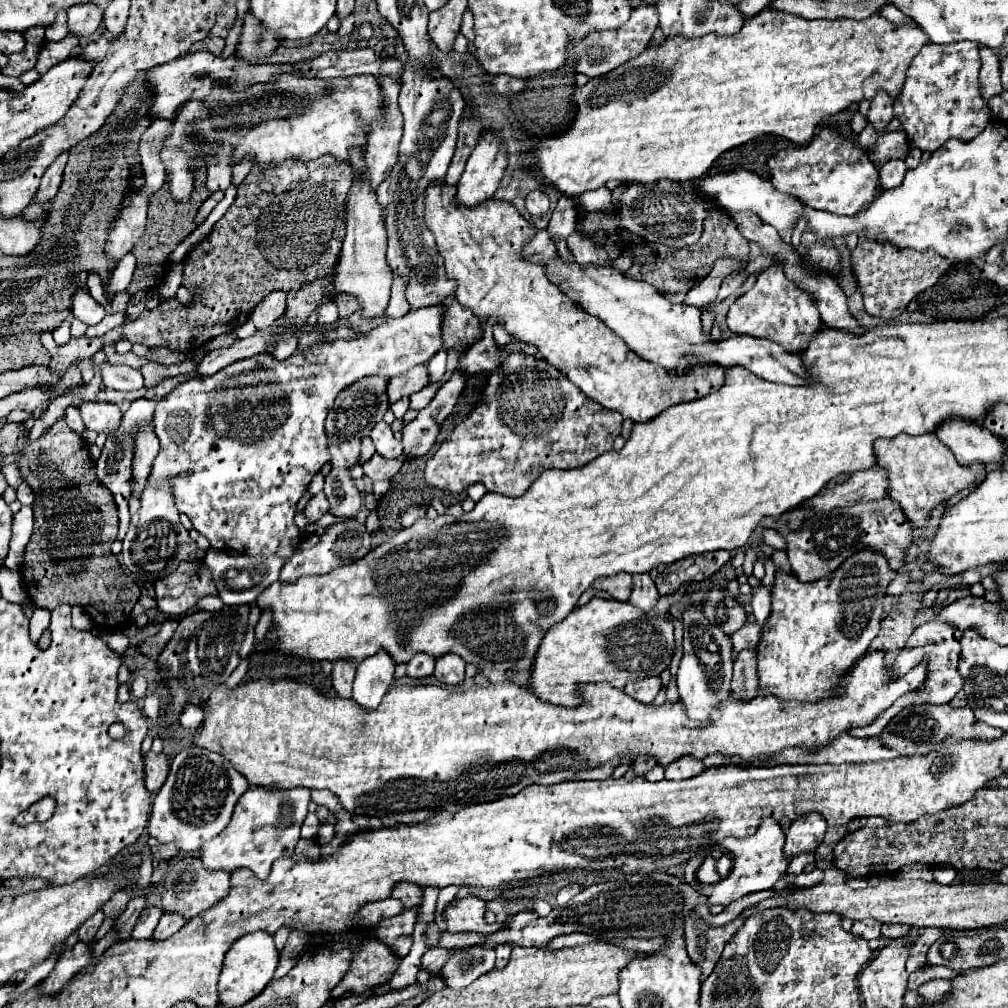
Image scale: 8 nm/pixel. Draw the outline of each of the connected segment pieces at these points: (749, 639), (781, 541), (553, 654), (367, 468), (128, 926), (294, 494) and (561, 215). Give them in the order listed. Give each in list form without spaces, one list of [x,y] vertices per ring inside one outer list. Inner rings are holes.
[[[748,623],[744,625],[738,633],[732,635],[732,643],[734,643],[734,657],[738,651],[742,649],[756,649],[758,641],[762,635],[762,627],[758,623]]]
[[[764,529],[764,542],[776,550],[787,550],[785,539],[773,529]]]
[[[592,597],[586,605],[576,607],[564,621],[552,625],[532,661],[528,691],[540,701],[556,705],[578,705],[576,685],[606,681],[622,689],[630,681],[660,675],[670,667],[674,655],[674,627],[666,619],[656,619],[614,599]]]
[[[378,453],[362,465],[364,475],[370,477],[372,481],[392,479],[400,471],[400,467],[402,467],[402,461],[400,459],[386,459],[386,457],[378,455]]]
[[[146,895],[134,897],[134,899],[128,903],[126,911],[120,915],[120,919],[118,919],[118,923],[116,923],[116,929],[118,929],[118,933],[120,933],[120,939],[128,939],[128,935],[130,935],[134,923],[136,923],[136,919],[138,919],[138,915],[140,915],[140,911],[146,907],[146,899],[148,899]]]
[[[434,305],[434,307],[422,307],[418,311],[410,311],[408,315],[400,317],[400,319],[386,319],[380,327],[372,329],[366,335],[360,335],[352,341],[334,341],[330,345],[322,345],[322,347],[312,347],[310,351],[304,351],[302,355],[294,353],[292,357],[284,359],[284,361],[276,361],[272,355],[254,355],[250,359],[242,359],[238,363],[232,363],[230,367],[218,371],[218,375],[212,375],[210,379],[188,379],[182,381],[174,391],[170,391],[160,403],[158,409],[154,413],[154,429],[156,435],[160,439],[160,453],[154,459],[152,465],[152,475],[150,479],[162,479],[166,475],[176,475],[174,481],[174,495],[176,495],[176,507],[180,513],[186,513],[194,525],[194,529],[204,535],[210,541],[212,549],[218,551],[232,551],[232,553],[242,553],[242,555],[250,555],[250,557],[272,557],[278,555],[284,561],[288,561],[300,547],[300,529],[294,523],[294,515],[296,515],[296,503],[298,499],[304,495],[304,491],[310,485],[310,479],[316,475],[316,471],[320,471],[320,467],[324,463],[328,463],[328,451],[326,451],[326,433],[324,433],[324,419],[330,411],[330,407],[334,405],[334,399],[338,397],[340,391],[344,391],[350,383],[356,383],[358,379],[364,377],[372,377],[372,375],[384,375],[384,377],[394,377],[394,375],[402,375],[406,371],[410,371],[416,365],[424,365],[430,361],[430,357],[434,357],[442,347],[442,323],[444,323],[444,313],[446,313],[446,305]]]
[[[560,197],[558,205],[550,217],[550,223],[546,227],[548,235],[552,241],[556,239],[568,239],[570,233],[576,231],[576,221],[578,221],[578,211],[576,211],[576,201]]]

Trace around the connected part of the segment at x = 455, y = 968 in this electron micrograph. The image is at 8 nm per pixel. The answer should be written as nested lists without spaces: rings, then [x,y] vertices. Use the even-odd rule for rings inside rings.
[[[472,947],[466,951],[454,953],[454,957],[446,963],[446,967],[440,971],[440,975],[446,975],[446,983],[452,989],[462,989],[476,981],[480,975],[494,969],[494,949],[484,947]]]

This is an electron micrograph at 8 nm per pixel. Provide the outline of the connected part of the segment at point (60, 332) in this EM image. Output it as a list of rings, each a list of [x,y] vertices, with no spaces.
[[[66,319],[52,335],[54,335],[54,341],[58,343],[58,345],[64,345],[68,339],[70,339],[70,325],[72,325],[72,321],[70,319]]]

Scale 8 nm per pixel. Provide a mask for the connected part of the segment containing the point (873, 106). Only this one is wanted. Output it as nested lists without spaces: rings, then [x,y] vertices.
[[[880,89],[874,99],[870,101],[870,111],[868,111],[868,121],[876,127],[876,129],[882,129],[888,125],[888,121],[894,117],[892,113],[892,99],[890,95]]]

